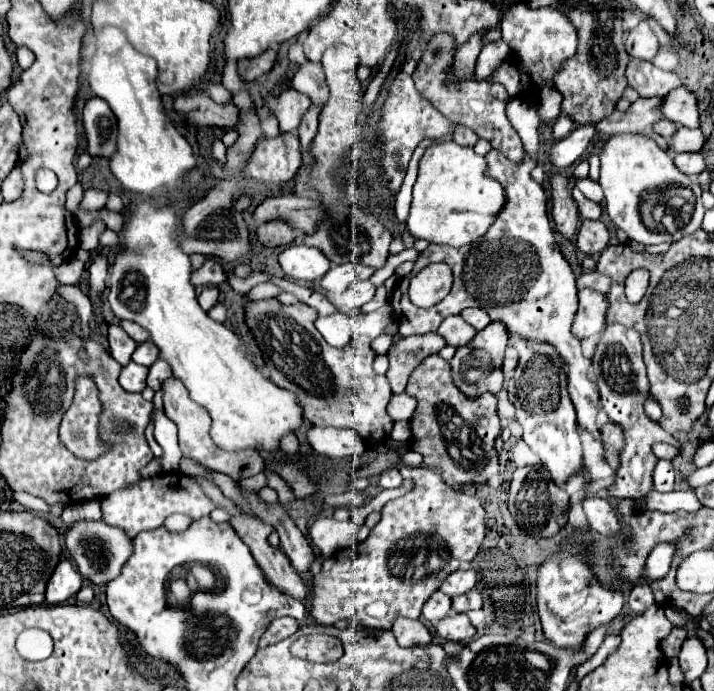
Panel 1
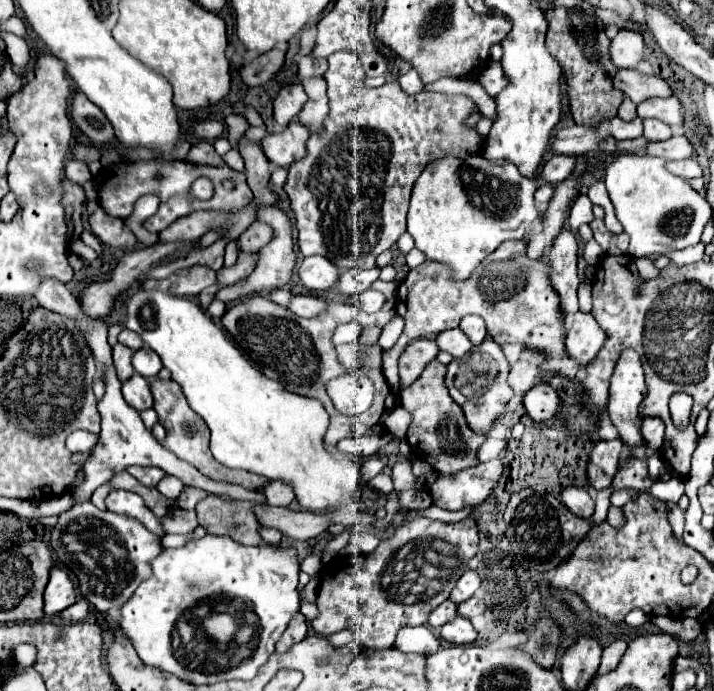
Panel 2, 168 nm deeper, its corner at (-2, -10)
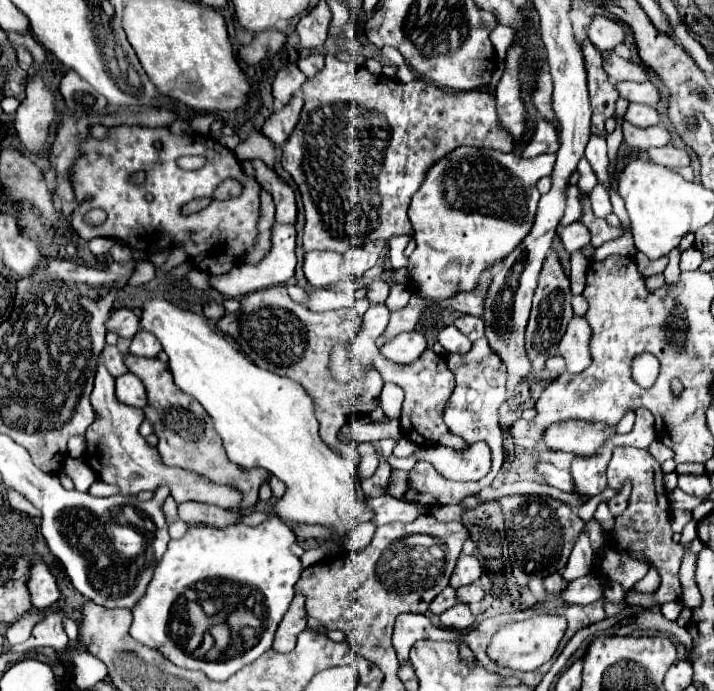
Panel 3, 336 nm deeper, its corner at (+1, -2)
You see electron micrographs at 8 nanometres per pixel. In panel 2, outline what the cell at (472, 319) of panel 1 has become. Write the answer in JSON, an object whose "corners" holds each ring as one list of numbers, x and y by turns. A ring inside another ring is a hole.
{"corners":[[466,316,466,318,460,322,460,328,468,334,468,338,470,338,470,342,472,342,474,346,482,344,484,338,486,338,486,324,484,324,484,320,478,318,478,316]]}

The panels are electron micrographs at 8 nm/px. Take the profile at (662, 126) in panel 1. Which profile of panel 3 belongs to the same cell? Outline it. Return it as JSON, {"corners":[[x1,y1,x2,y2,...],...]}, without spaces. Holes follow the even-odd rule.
{"corners":[[629,104,627,112,625,112,625,120,631,122,633,126,647,128,647,126,659,124,659,114,657,114,657,110,653,106,647,106,647,104]]}

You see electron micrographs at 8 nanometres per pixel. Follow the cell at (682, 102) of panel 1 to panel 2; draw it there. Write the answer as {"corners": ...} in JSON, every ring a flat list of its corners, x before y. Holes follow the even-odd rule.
{"corners":[[676,96,670,98,650,98,638,104,638,116,642,118,656,118,668,126,682,126,684,124,684,106]]}

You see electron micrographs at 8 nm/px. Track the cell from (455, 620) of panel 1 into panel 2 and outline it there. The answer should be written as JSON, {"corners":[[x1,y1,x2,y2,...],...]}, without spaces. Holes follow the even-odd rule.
{"corners":[[458,616,456,620,452,620,452,622,448,622,446,626,440,628,440,636,448,644,464,646,464,644,472,644,476,640,476,630,472,628,468,618]]}

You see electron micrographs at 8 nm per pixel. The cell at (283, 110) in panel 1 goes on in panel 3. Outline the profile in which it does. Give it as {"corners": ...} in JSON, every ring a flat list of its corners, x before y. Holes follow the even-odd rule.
{"corners":[[287,64,281,68,273,80,273,96,279,102,289,102,303,86,307,76,297,68,297,64]]}

